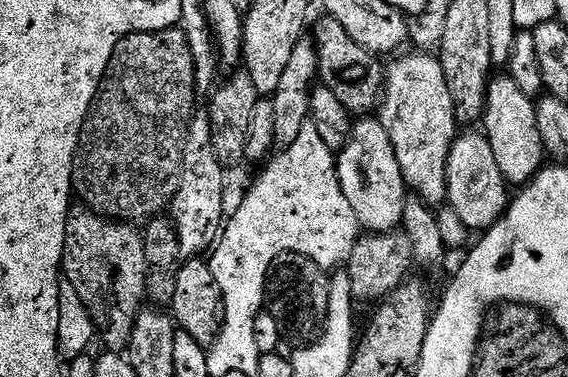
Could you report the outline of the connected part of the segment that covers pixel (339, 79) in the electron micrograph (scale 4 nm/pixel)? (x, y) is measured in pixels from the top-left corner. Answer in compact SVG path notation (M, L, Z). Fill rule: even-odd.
M324 17L321 21L320 32L314 35L314 42L320 62L319 82L330 89L330 93L334 93L334 97L338 97L338 101L342 101L344 108L353 116L364 117L375 112L384 93L385 64L362 49L362 45L358 45L354 37L350 37L350 33L346 33L346 29L342 29L342 25L331 17Z

